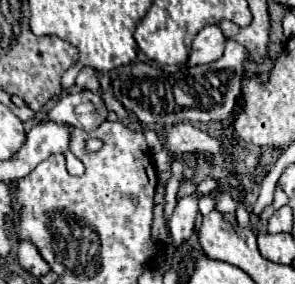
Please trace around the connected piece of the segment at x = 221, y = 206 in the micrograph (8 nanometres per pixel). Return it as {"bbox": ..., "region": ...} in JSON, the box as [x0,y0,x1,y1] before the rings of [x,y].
{"bbox":[218,193,238,213],"region":[[[229,193],[218,194],[218,209],[222,213],[235,213],[238,202]]]}

